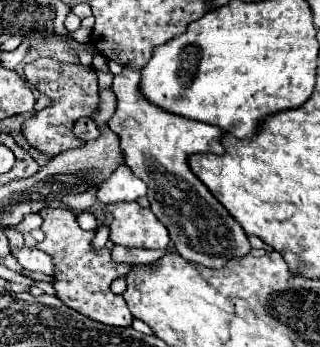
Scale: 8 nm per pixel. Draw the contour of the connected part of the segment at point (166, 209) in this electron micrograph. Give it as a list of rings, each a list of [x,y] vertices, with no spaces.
[[[123,69],[121,75],[113,77],[113,93],[117,97],[117,111],[109,119],[109,129],[115,131],[121,139],[125,165],[139,179],[145,181],[145,185],[149,189],[147,197],[151,201],[151,211],[167,227],[177,253],[187,261],[201,263],[201,265],[211,267],[211,269],[221,269],[229,261],[249,255],[251,245],[249,245],[249,239],[247,239],[245,231],[241,231],[239,223],[233,217],[229,217],[225,207],[211,195],[211,191],[201,183],[201,179],[197,175],[193,175],[193,171],[187,163],[189,157],[195,155],[195,153],[225,155],[225,149],[223,149],[223,143],[221,143],[223,131],[219,127],[213,127],[213,125],[207,125],[207,123],[201,123],[201,121],[193,121],[193,119],[185,119],[185,117],[167,113],[163,109],[157,109],[153,103],[143,99],[143,95],[139,93],[139,81],[141,81],[139,71],[131,71],[131,69]]]

